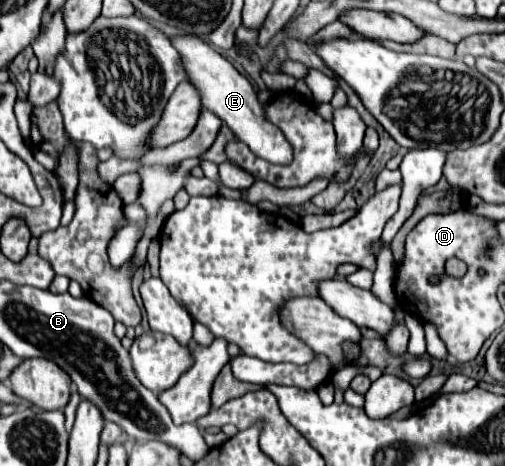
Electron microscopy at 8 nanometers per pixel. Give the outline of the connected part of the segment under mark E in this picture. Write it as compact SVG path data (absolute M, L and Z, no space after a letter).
M195 35L175 37L173 39L175 49L183 57L183 67L189 75L189 81L199 89L203 109L215 113L223 123L229 125L233 135L245 143L257 157L275 163L275 165L289 165L293 161L293 149L287 137L283 135L277 125L267 121L265 117L265 105L259 101L257 91L249 83L247 77L243 77L221 53L217 53L211 45L203 43Z

